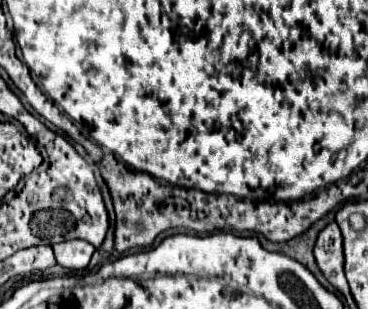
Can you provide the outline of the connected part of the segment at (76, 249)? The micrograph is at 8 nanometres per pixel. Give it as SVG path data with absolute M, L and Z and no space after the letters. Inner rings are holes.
M70 240L70 242L60 242L54 244L54 254L56 254L56 262L64 268L72 268L72 270L82 270L88 266L92 254L94 254L94 246L90 246L88 242L82 240Z

